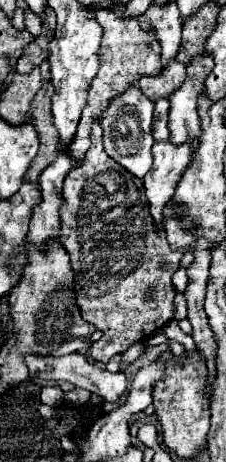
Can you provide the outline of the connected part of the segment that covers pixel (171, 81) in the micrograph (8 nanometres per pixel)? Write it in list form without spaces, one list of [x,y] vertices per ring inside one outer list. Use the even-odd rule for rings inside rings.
[[[173,57],[173,61],[167,63],[155,77],[141,77],[137,81],[137,85],[153,101],[159,97],[169,97],[173,93],[173,89],[177,89],[183,83],[183,79],[187,77],[183,67],[185,65]]]

